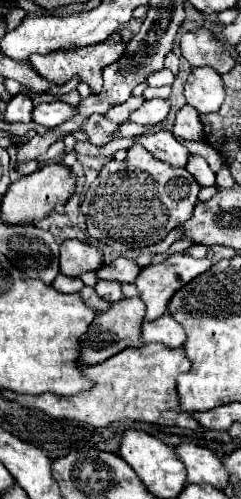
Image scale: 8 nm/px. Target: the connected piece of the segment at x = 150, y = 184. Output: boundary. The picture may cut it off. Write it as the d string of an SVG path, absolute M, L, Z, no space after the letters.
M136 144L128 150L124 162L110 160L100 170L80 210L86 216L86 232L90 238L108 244L118 254L128 254L134 248L158 244L170 230L186 222L192 216L198 192L200 186L188 170L172 168L156 160L144 146Z

